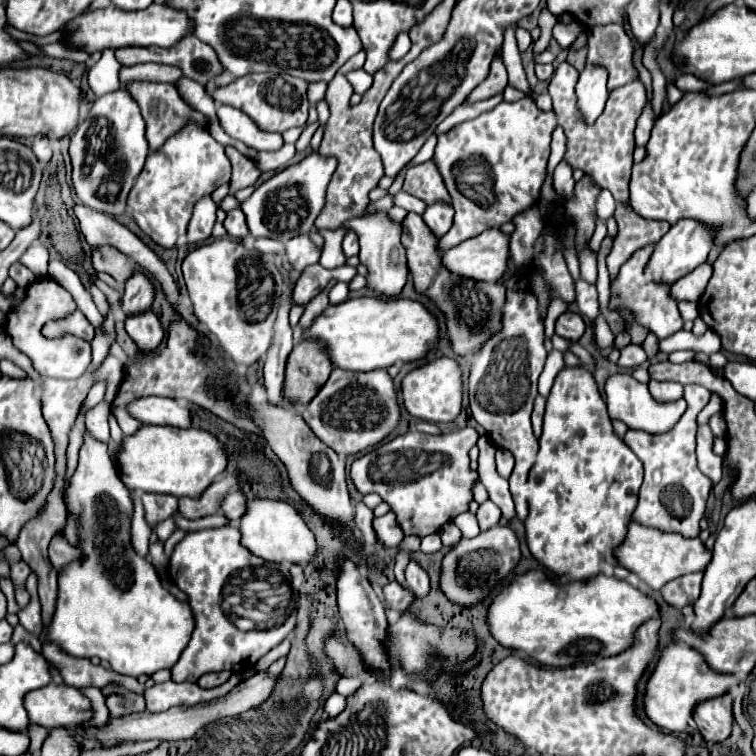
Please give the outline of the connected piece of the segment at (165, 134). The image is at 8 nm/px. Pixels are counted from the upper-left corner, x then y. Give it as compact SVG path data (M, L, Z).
M129 81L125 85L127 93L137 101L137 105L141 107L141 115L147 123L147 141L149 141L149 151L159 151L163 147L163 143L173 137L177 131L181 131L183 127L187 127L189 123L195 123L199 127L209 127L211 121L207 115L195 111L193 107L189 107L183 97L179 95L177 87L171 83L149 83L149 81Z

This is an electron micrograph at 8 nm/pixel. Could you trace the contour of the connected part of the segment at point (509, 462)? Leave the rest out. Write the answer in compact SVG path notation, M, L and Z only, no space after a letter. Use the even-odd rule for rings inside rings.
M497 449L497 473L507 479L511 471L513 471L513 455L505 449Z

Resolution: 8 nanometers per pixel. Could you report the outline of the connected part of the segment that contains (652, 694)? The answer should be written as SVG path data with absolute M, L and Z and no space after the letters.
M685 643L669 645L663 649L655 665L655 671L649 677L647 693L645 693L645 713L663 731L683 733L687 729L687 723L693 719L693 711L699 703L721 697L729 693L731 687L735 685L739 685L739 679L735 675L713 671L697 649Z

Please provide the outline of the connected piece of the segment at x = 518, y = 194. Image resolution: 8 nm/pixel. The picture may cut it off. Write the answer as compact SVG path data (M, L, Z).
M531 97L507 103L501 101L493 111L479 115L473 121L463 121L445 135L439 135L435 147L435 165L453 199L455 219L445 237L439 239L437 249L447 251L461 241L483 233L491 227L501 227L517 211L531 207L545 179L551 133L557 125L555 113L537 109Z

